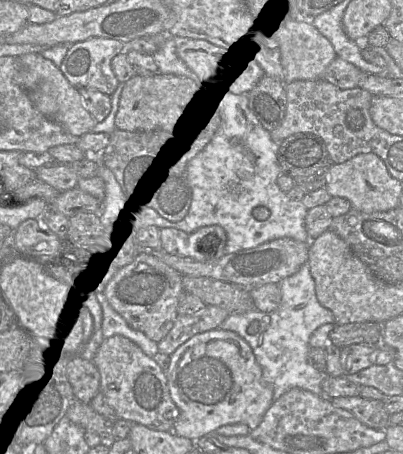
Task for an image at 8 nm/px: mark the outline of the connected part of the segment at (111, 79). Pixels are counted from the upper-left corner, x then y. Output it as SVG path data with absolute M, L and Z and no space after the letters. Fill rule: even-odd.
M94 37L84 41L78 41L69 45L59 68L69 83L79 88L91 88L111 96L119 81L112 67L112 59L125 50L125 44L121 41Z

